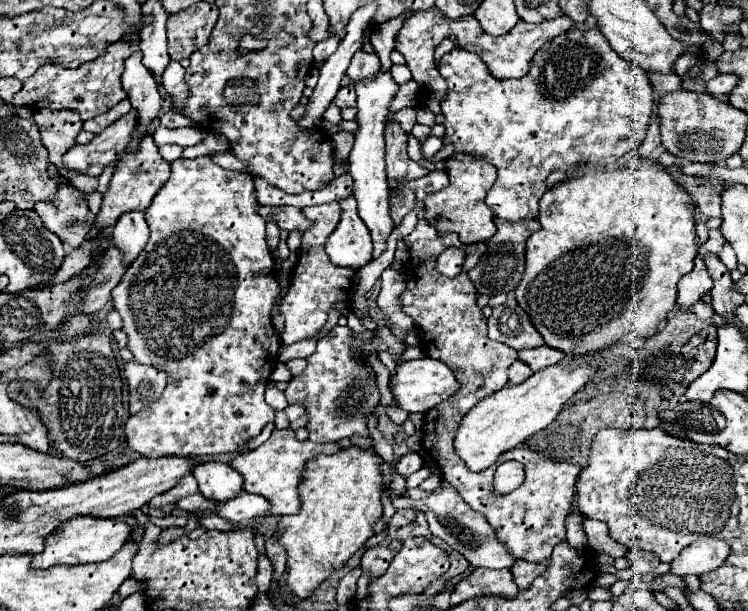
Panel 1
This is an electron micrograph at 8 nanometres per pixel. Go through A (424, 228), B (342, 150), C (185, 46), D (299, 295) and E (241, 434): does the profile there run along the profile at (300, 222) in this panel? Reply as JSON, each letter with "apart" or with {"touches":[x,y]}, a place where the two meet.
{"A":"apart","B":"apart","C":"apart","D":{"touches":[308,218]},"E":{"touches":[261,214]}}

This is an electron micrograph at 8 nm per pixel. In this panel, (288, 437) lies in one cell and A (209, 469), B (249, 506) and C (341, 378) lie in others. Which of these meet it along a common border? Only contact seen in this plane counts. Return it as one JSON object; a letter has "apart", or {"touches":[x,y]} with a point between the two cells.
{"A":{"touches":[240,474]},"B":{"touches":[262,496]},"C":{"touches":[323,442]}}

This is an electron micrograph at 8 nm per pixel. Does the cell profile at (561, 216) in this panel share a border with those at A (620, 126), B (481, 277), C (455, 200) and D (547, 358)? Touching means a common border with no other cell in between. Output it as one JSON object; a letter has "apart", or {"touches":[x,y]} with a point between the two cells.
{"A":{"touches":[592,162]},"B":{"touches":[524,255]},"C":"apart","D":{"touches":[555,348]}}

